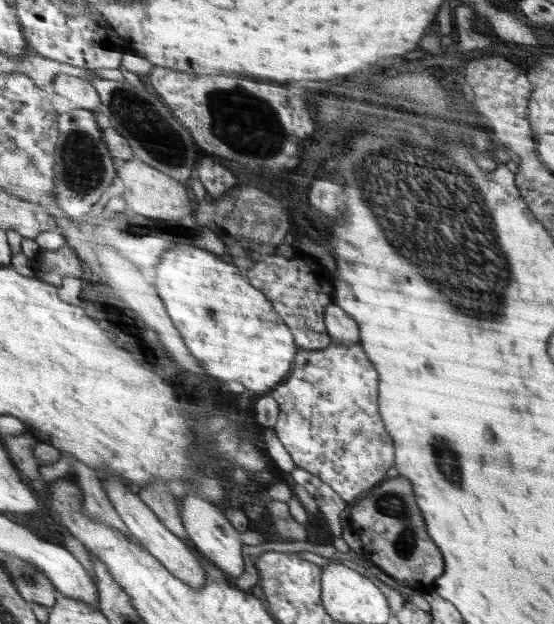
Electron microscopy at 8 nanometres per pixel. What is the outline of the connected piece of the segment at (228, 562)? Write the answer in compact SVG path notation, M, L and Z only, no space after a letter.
M187 495L179 501L179 512L181 522L191 537L193 545L198 548L198 552L209 560L214 560L215 564L222 568L232 578L237 578L243 574L243 552L241 544L249 546L263 544L267 538L261 533L248 529L246 532L237 532L227 518L221 514L219 508L215 508L213 503L202 500L196 495Z

